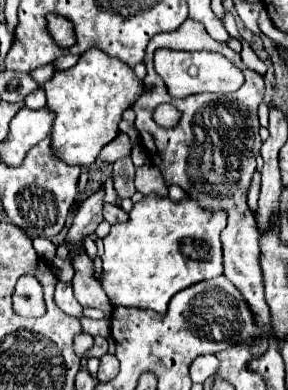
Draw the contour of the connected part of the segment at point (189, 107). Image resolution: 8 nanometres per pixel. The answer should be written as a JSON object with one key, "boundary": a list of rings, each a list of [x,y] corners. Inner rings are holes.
{"boundary":[[[187,19],[173,31],[163,31],[151,39],[151,43],[145,49],[147,75],[143,79],[145,91],[143,95],[133,103],[133,111],[137,113],[135,127],[141,135],[143,147],[149,151],[151,161],[159,165],[159,171],[165,179],[165,185],[177,185],[181,187],[193,201],[199,203],[201,209],[207,211],[225,211],[229,221],[227,227],[221,231],[221,243],[223,243],[223,267],[225,277],[243,293],[247,303],[251,303],[251,309],[259,319],[269,319],[269,305],[265,301],[263,291],[263,269],[261,269],[261,249],[257,239],[257,225],[255,215],[247,207],[247,189],[249,181],[255,173],[257,165],[257,133],[259,133],[259,115],[257,107],[263,101],[265,83],[263,77],[251,69],[247,69],[233,49],[227,47],[227,43],[215,43],[215,39],[209,37],[203,23]],[[159,47],[169,49],[183,49],[183,51],[221,51],[231,63],[235,63],[243,75],[245,83],[237,93],[237,101],[221,101],[215,93],[205,95],[191,95],[185,99],[173,99],[165,83],[159,79],[159,75],[153,69],[153,53]],[[161,103],[171,103],[175,109],[181,111],[181,119],[177,127],[161,127],[151,117],[151,111],[155,111]]]}

